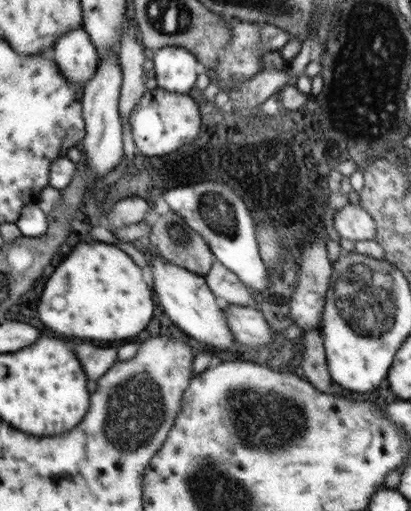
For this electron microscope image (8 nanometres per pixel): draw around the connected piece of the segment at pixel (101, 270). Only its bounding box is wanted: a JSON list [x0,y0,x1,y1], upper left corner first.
[37,244,153,340]

